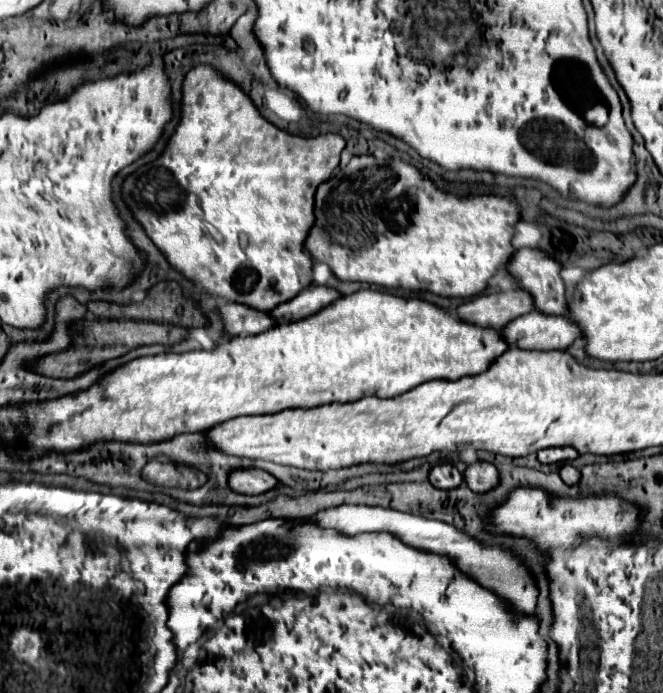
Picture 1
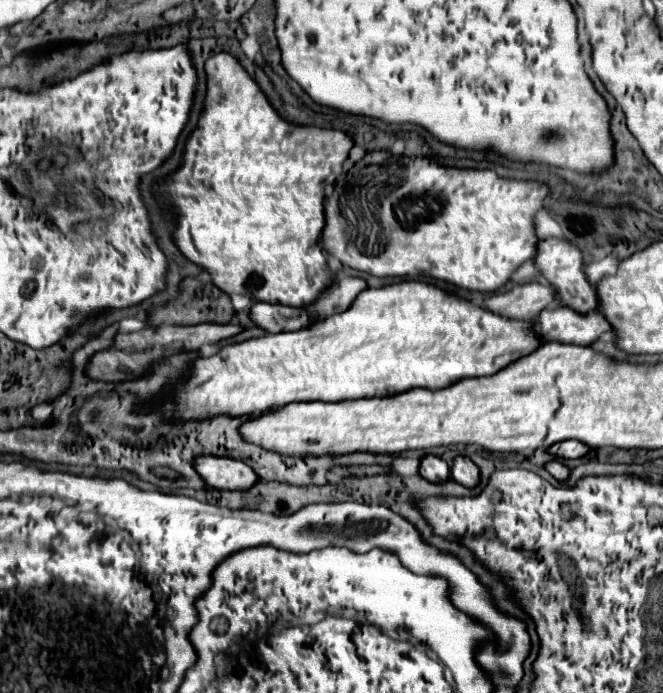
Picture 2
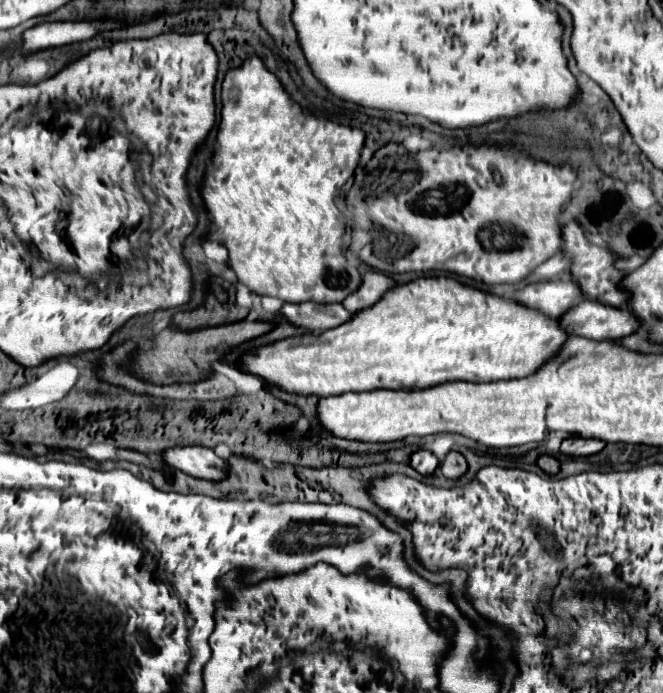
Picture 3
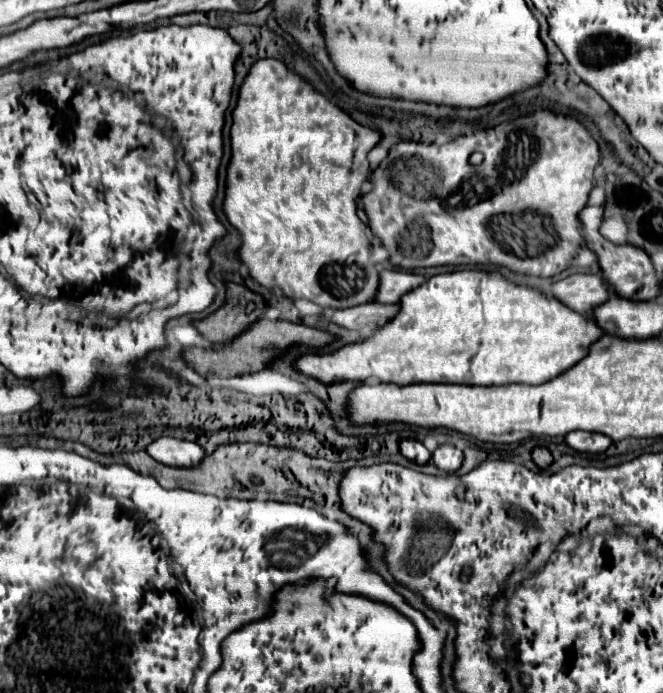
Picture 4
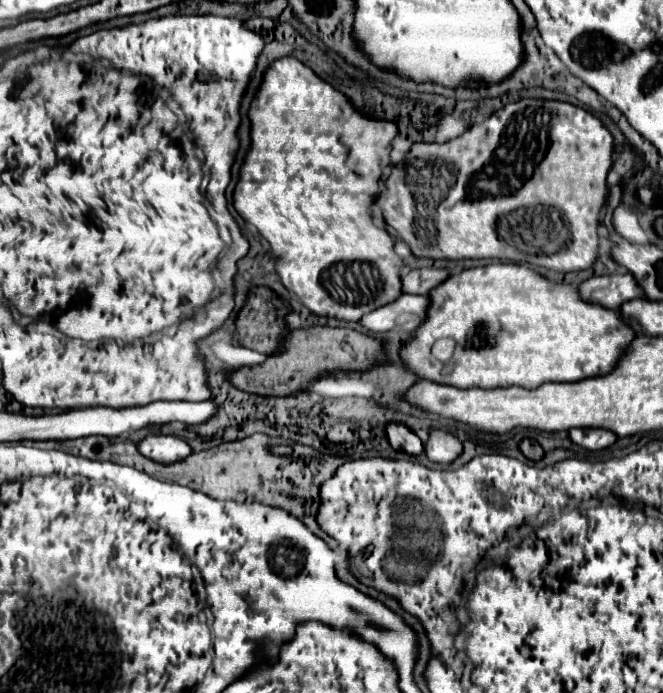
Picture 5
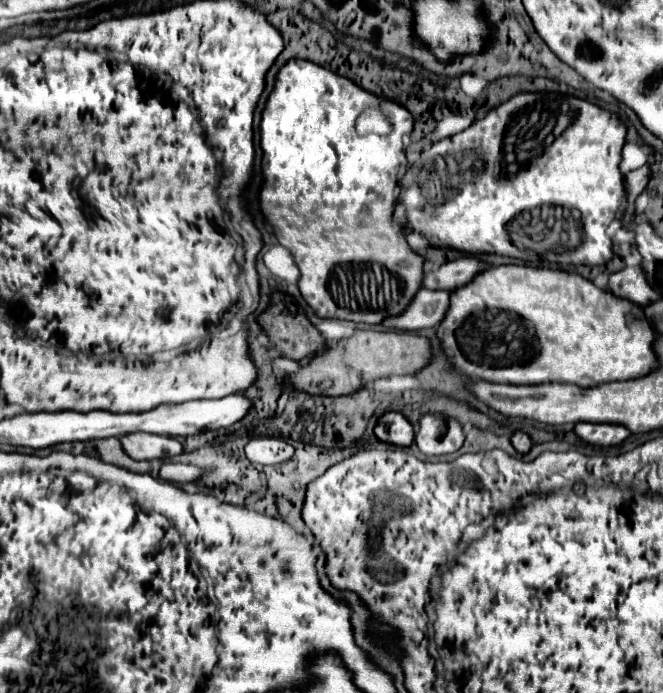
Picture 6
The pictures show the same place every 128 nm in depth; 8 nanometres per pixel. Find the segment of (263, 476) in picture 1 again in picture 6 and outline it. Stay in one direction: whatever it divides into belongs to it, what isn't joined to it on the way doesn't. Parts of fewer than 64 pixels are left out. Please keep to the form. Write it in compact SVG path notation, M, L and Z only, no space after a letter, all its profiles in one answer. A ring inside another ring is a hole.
M126 434L118 438L124 452L132 460L156 460L166 456L176 456L182 452L182 444L176 438L170 436L158 436L158 434Z

